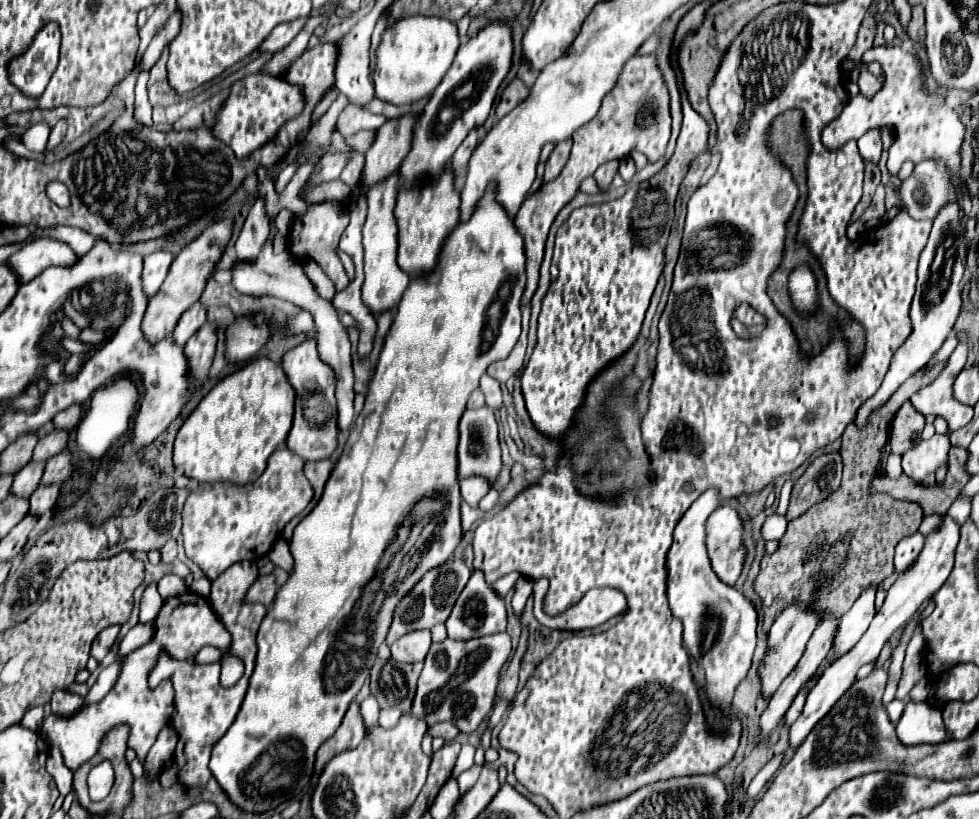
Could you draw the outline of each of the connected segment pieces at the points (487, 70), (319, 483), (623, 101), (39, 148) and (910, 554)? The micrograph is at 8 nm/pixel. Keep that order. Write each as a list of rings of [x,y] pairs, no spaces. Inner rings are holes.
[[[500,20],[484,26],[472,40],[458,48],[450,70],[442,78],[442,84],[434,90],[414,128],[412,150],[398,170],[402,188],[412,186],[416,180],[422,182],[424,176],[430,176],[428,170],[442,170],[466,134],[484,124],[496,100],[498,88],[512,68],[512,52],[512,28]]]
[[[330,458],[320,460],[320,462],[306,462],[304,474],[306,474],[308,482],[312,484],[312,488],[314,488],[314,492],[316,492],[312,504],[316,504],[316,502],[320,500],[320,496],[322,496],[322,492],[324,492],[324,484],[326,484],[326,480],[330,478],[330,472],[332,472],[334,464],[336,464],[336,460],[330,460]]]
[[[634,56],[634,60],[628,60],[618,76],[618,84],[614,84],[612,92],[608,92],[602,100],[602,110],[598,118],[594,118],[590,124],[584,128],[578,128],[572,136],[572,152],[570,158],[562,170],[562,174],[554,180],[544,184],[536,194],[524,200],[522,208],[518,210],[514,222],[518,230],[524,236],[526,244],[526,272],[528,272],[528,284],[522,296],[522,334],[514,350],[510,352],[508,358],[494,362],[486,372],[498,380],[500,384],[506,384],[508,378],[512,378],[524,362],[526,354],[526,334],[528,334],[528,320],[530,320],[530,298],[534,296],[538,288],[538,270],[544,258],[544,244],[548,230],[556,218],[556,214],[574,198],[578,192],[580,182],[586,176],[592,176],[598,166],[610,162],[610,160],[620,160],[628,156],[632,150],[638,150],[648,156],[650,162],[656,162],[658,158],[664,156],[666,144],[670,138],[670,112],[668,112],[668,92],[666,84],[662,80],[662,74],[656,66],[656,56]]]
[[[38,122],[34,126],[30,126],[24,134],[22,134],[22,142],[28,150],[34,150],[34,152],[44,152],[46,148],[46,142],[48,142],[48,136],[50,136],[50,126],[46,122]]]
[[[920,532],[900,540],[900,544],[896,546],[896,558],[894,558],[894,566],[898,574],[902,574],[914,562],[914,556],[918,556],[918,550],[922,548],[922,544],[924,544],[924,536]]]

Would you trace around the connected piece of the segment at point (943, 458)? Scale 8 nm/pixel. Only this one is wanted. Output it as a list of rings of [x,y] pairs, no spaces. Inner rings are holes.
[[[947,435],[932,436],[930,440],[918,442],[910,452],[902,454],[902,470],[910,478],[922,482],[926,474],[936,472],[948,462],[948,453],[951,448]]]

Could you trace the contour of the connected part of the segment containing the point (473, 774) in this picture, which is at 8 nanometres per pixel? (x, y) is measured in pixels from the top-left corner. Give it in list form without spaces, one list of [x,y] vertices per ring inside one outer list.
[[[472,766],[470,770],[466,770],[466,772],[462,772],[462,774],[458,776],[460,794],[468,792],[468,790],[470,790],[470,788],[476,784],[476,780],[478,780],[478,776],[480,776],[480,770],[482,770],[482,766]]]

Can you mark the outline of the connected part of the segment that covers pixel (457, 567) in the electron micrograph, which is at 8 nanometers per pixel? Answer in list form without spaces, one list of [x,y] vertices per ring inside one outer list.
[[[450,558],[446,562],[442,562],[438,568],[432,568],[430,572],[426,572],[420,582],[404,596],[402,602],[398,602],[396,612],[394,612],[394,620],[390,624],[390,632],[386,634],[386,644],[394,644],[394,640],[398,640],[400,636],[404,636],[406,632],[414,632],[414,630],[422,630],[422,628],[432,628],[436,624],[444,624],[446,618],[450,616],[456,598],[460,596],[460,592],[464,590],[466,582],[470,578],[470,570],[468,566],[458,560],[458,558]]]

